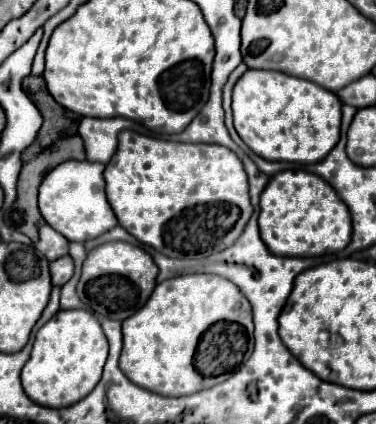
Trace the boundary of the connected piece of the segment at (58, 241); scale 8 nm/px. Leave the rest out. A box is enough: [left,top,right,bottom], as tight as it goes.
[34,225,68,261]

